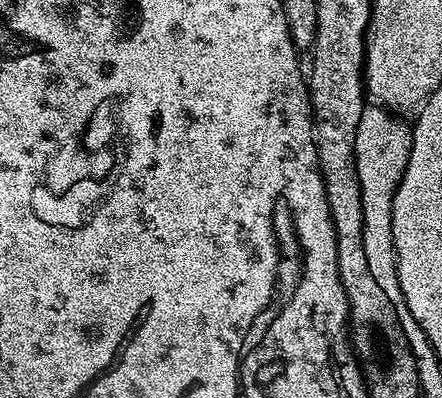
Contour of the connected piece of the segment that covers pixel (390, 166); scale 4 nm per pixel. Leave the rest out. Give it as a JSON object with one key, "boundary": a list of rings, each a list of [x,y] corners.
{"boundary":[[[383,107],[365,108],[356,132],[356,178],[362,191],[364,216],[363,243],[368,246],[367,266],[390,269],[398,276],[396,262],[396,192],[404,182],[406,163],[410,163],[412,131],[403,116]]]}

